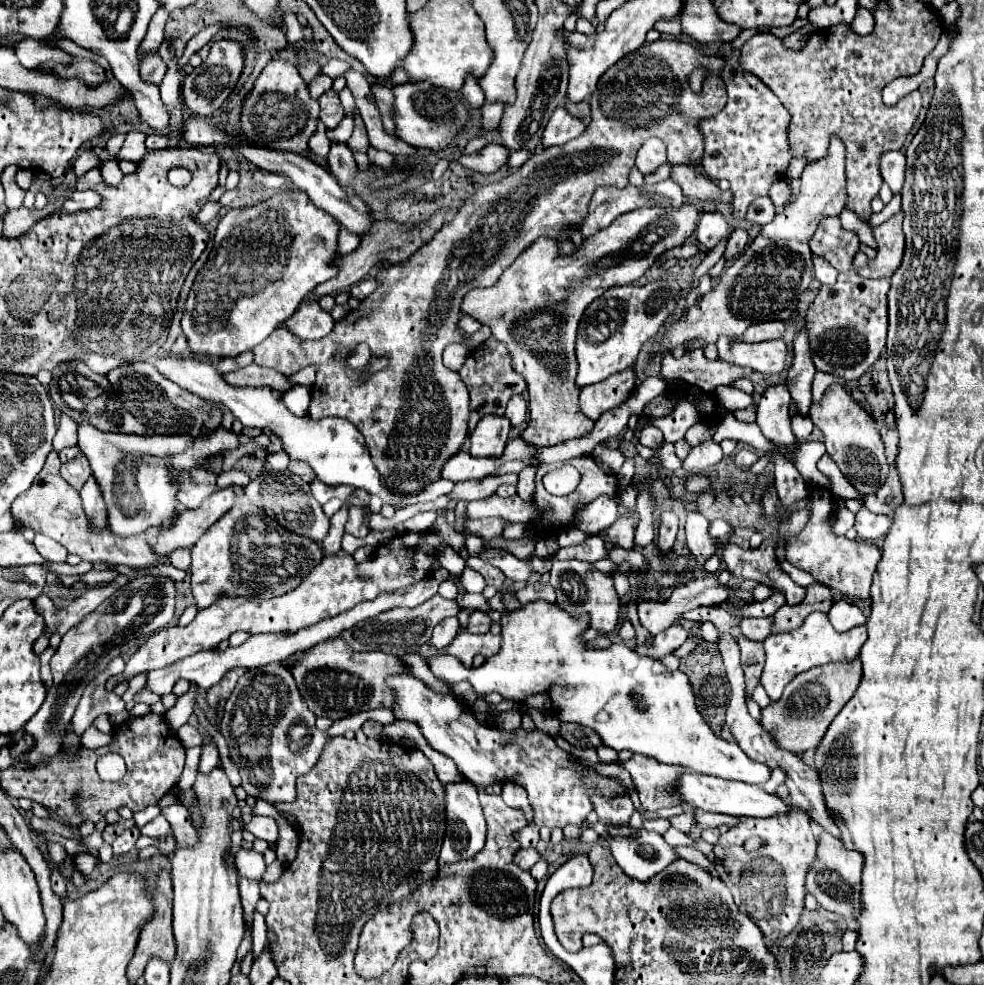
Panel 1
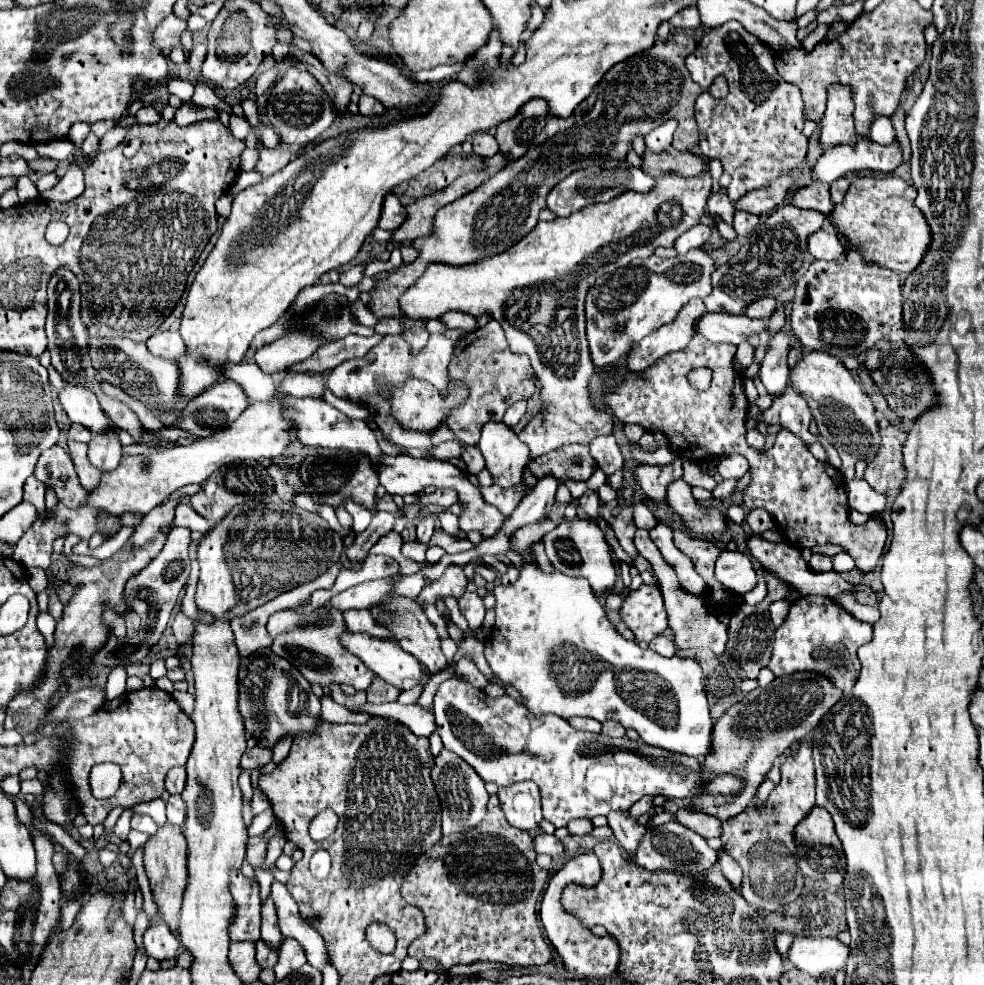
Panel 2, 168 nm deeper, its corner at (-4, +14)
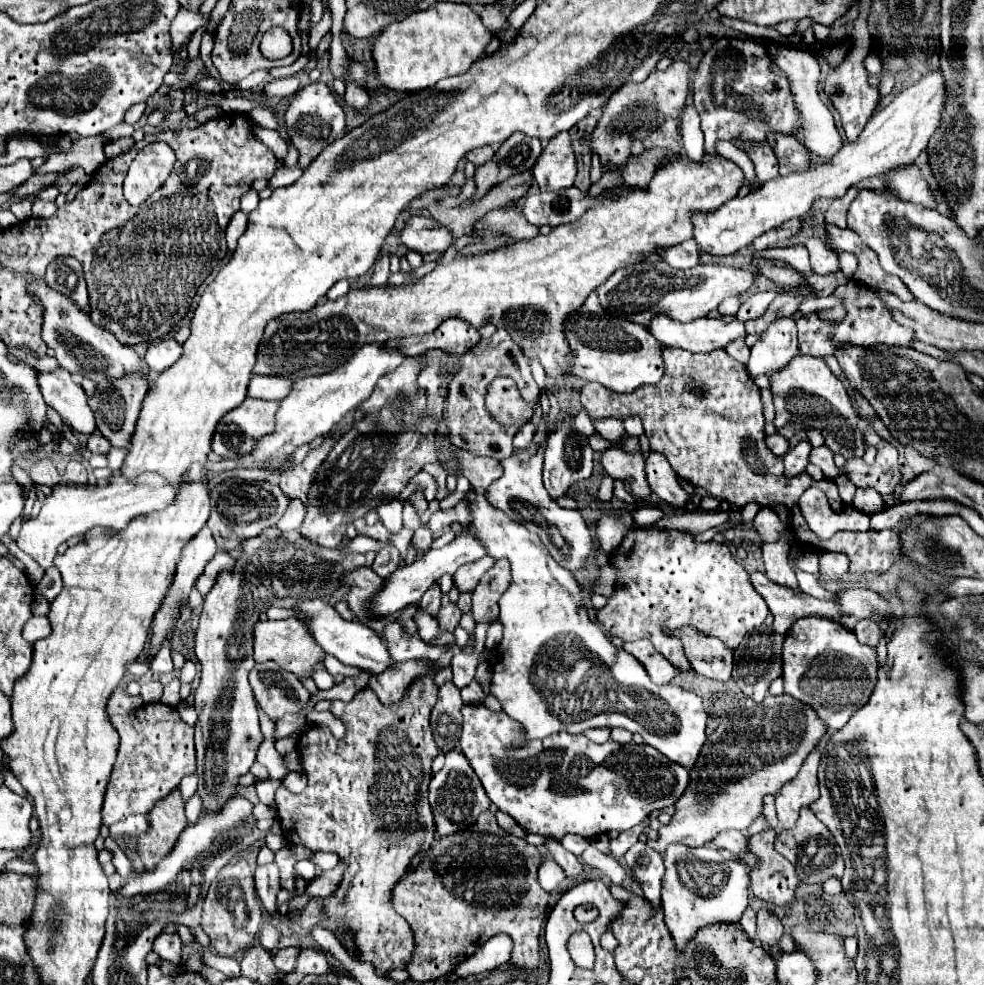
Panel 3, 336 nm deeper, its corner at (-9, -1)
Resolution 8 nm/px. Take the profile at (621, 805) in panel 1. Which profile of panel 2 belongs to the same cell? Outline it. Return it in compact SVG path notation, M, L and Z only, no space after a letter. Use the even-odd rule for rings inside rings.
M619 812L619 814L607 814L609 826L613 830L615 842L627 852L631 854L637 848L637 842L641 840L641 836L645 834L645 826L637 824L635 818L631 818L627 812Z

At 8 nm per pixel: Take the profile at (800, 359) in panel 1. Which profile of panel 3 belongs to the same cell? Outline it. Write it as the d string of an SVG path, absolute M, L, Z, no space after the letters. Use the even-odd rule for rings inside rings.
M800 441L794 449L790 449L784 455L784 467L786 467L784 469L784 477L796 477L806 469L810 449L812 449L812 445L808 441Z

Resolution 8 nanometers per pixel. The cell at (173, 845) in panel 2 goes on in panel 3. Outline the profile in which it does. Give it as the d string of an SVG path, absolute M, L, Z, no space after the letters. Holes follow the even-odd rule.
M172 791L160 799L148 813L148 831L138 841L138 853L148 869L170 853L170 847L178 841L178 835L188 825L184 815L184 799L180 791Z

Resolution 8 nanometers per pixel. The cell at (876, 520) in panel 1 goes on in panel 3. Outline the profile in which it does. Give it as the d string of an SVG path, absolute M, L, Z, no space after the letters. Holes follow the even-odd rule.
M856 489L856 495L854 495L854 507L860 509L860 511L866 511L866 513L876 513L876 511L882 511L884 509L884 501L880 497L880 493L876 493L874 489Z

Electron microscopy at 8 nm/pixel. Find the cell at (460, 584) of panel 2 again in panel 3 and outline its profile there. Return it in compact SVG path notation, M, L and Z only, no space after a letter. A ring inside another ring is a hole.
M490 555L478 559L478 561L466 563L466 565L462 565L462 567L454 573L454 583L458 585L458 589L460 589L462 593L464 593L464 591L470 591L470 589L474 589L474 587L478 585L480 577L482 577L494 563L496 563L496 559L490 557Z

